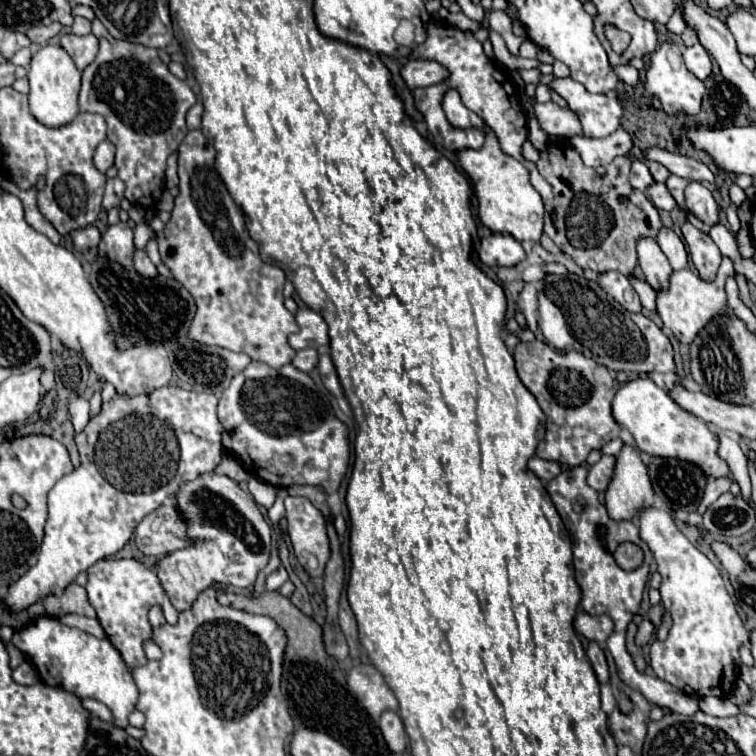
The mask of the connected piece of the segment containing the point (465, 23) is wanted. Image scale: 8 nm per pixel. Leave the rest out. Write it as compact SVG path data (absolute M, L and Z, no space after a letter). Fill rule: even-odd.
M462 12L449 13L446 20L454 28L459 28L460 30L472 33L477 31L480 27L480 22L475 22L467 18Z

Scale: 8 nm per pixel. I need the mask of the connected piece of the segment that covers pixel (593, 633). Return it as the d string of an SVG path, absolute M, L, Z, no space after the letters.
M577 614L575 618L575 630L583 634L587 640L597 642L599 646L605 644L605 640L613 634L613 620L603 614L603 616L589 616L589 614Z

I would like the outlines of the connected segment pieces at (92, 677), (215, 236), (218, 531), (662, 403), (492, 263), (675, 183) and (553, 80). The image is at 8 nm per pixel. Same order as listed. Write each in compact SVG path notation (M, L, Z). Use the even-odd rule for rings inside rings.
M41 616L27 628L15 630L13 644L25 656L29 656L39 672L41 682L61 686L77 698L95 698L107 704L115 716L115 726L127 728L127 716L135 710L139 692L133 676L129 674L127 666L123 664L119 652L113 648L111 642L99 640L79 628L65 626L53 616Z
M191 130L191 132L185 136L185 140L181 142L181 146L179 146L179 180L181 180L181 182L179 182L179 196L175 198L175 208L173 208L173 212L171 212L171 220L165 224L165 230L159 234L159 252L161 252L163 264L171 270L173 278L175 278L177 282L181 282L181 284L189 290L189 294L193 296L193 300L195 300L197 310L195 310L195 318L193 318L193 322L191 322L191 326L189 326L189 338L191 338L191 340L195 340L195 342L199 342L199 344L205 344L205 346L221 346L221 348L227 348L227 350L233 350L233 352L245 352L245 354L251 356L251 360L259 360L259 362L265 362L265 364L269 364L269 366L273 366L273 368L281 368L281 366L285 366L285 364L289 364L289 362L293 360L295 350L287 344L287 336L293 334L293 332L297 332L295 316L283 306L285 272L283 272L281 268L277 268L277 266L273 266L273 264L265 264L265 262L261 260L261 256L259 256L259 246L257 246L257 242L249 236L249 232L247 232L247 228L245 228L245 216L243 216L241 208L231 200L231 196L229 196L225 184L221 182L221 176L217 174L217 170L215 170L213 164L215 164L215 150L213 150L213 146L209 144L209 140L203 136L201 130Z
M215 472L201 474L197 480L187 482L179 488L175 494L175 504L183 512L187 520L187 534L193 538L191 548L183 548L177 552L171 552L169 556L161 558L157 562L157 576L171 600L171 604L177 610L185 610L191 606L191 602L197 598L199 592L209 588L213 582L223 582L223 584L233 584L237 588L247 588L249 584L255 582L257 574L267 566L273 550L273 536L271 528L261 516L253 496L249 492L243 492L231 478L219 476Z
M637 378L623 384L613 400L613 416L619 422L619 426L625 426L631 432L641 452L647 452L651 456L681 458L683 462L691 462L697 468L701 468L709 480L733 476L727 462L717 454L719 448L717 434L701 418L681 410L681 406L673 402L665 394L665 390L661 390L653 380Z
M491 234L481 240L479 258L489 268L513 268L525 260L525 250L521 242L509 234Z
M669 176L667 182L665 182L665 186L667 186L669 194L675 198L679 212L681 212L685 218L691 216L691 212L689 212L687 206L683 204L683 202L685 202L685 200L683 200L683 190L685 190L685 186L687 186L687 180L685 180L685 178L679 178L679 176Z
M553 72L551 74L541 74L537 82L531 82L531 84L526 85L526 93L530 97L532 104L535 103L535 93L537 86L543 84L543 86L549 86L551 90L555 90L557 94L561 94L569 108L575 112L581 120L581 126L583 126L583 134L589 136L589 138L601 138L601 136L609 136L611 132L615 132L619 126L621 126L621 116L623 116L623 110L621 110L621 104L615 96L607 96L607 94L591 94L585 90L585 86L581 86L579 82L575 82L571 76L567 78L559 78L555 76Z

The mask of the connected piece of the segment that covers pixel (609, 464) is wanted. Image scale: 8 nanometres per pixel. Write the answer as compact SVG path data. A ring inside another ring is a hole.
M601 456L601 460L589 468L587 484L597 492L605 492L613 476L613 466L615 466L615 456Z

